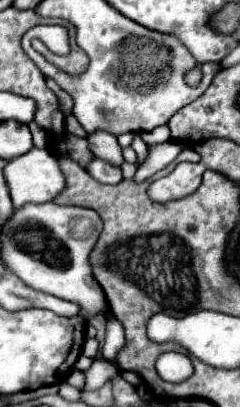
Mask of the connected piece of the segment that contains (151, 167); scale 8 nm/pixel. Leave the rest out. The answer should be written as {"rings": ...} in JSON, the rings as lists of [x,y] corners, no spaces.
{"rings":[[[161,142],[155,146],[149,146],[149,154],[143,162],[137,164],[135,182],[141,182],[145,178],[151,178],[155,172],[163,170],[169,162],[175,160],[175,156],[181,152],[179,142]]]}

